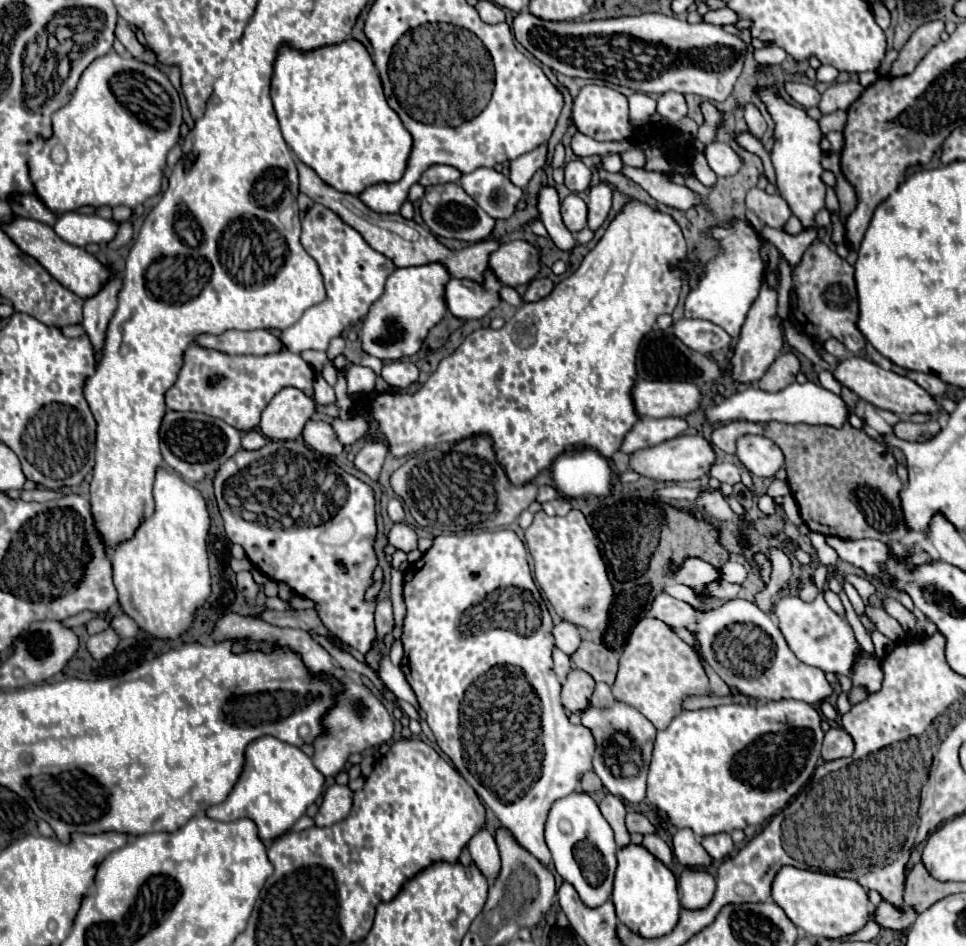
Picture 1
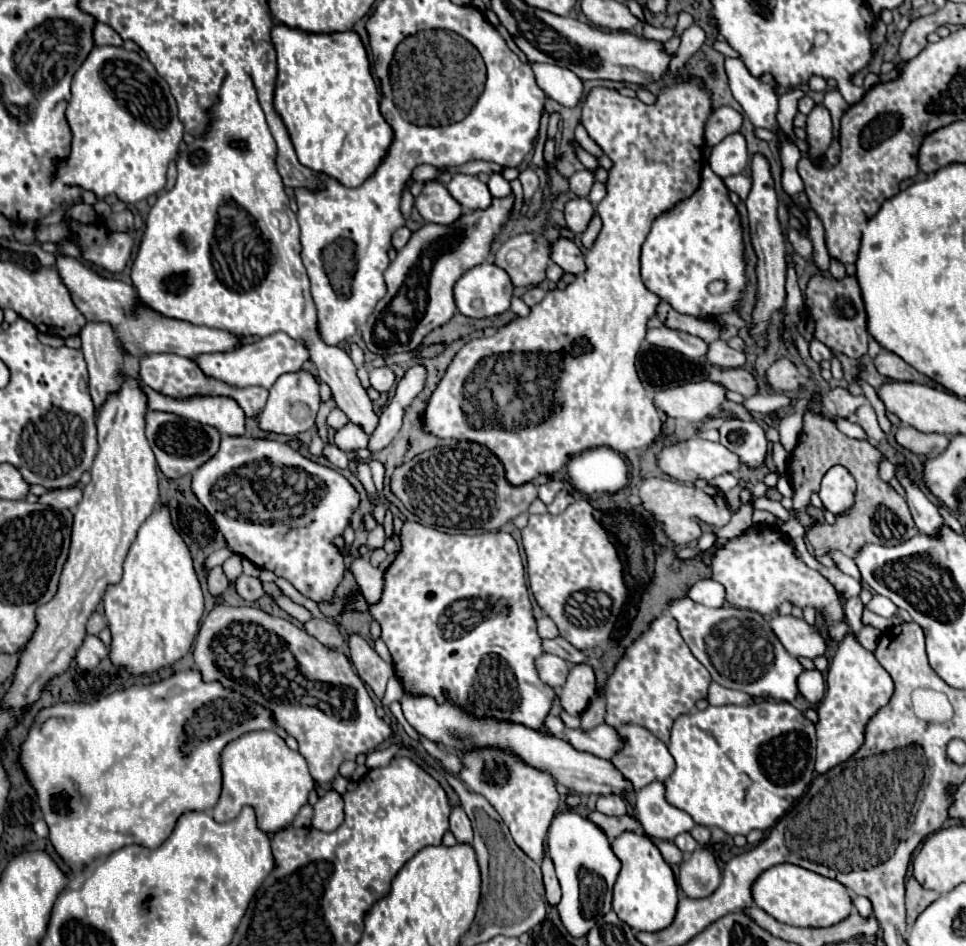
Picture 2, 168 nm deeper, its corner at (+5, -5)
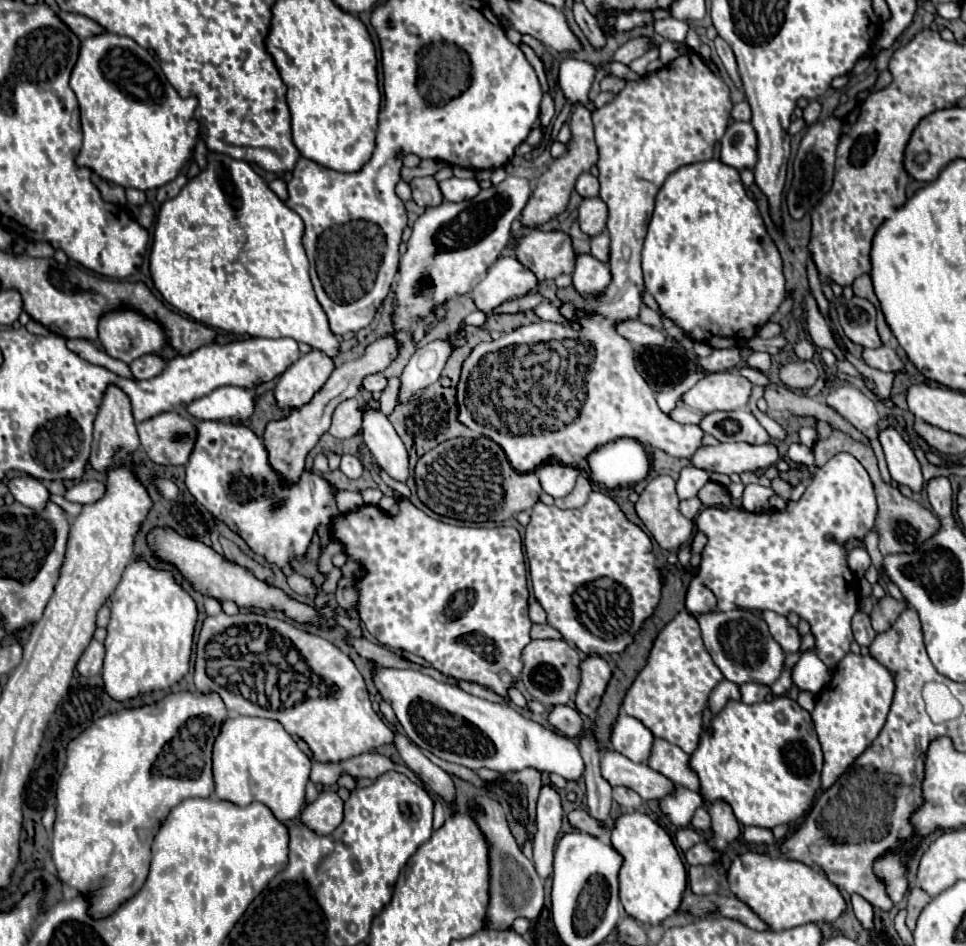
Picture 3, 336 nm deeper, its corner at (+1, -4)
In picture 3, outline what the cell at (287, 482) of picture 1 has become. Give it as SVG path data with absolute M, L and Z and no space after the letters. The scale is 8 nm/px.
M201 420L197 422L197 444L187 462L187 490L201 502L217 520L225 522L231 530L241 534L245 542L271 564L285 566L293 556L303 556L311 544L313 534L319 524L331 526L331 520L339 514L335 506L335 490L315 472L303 472L301 480L285 488L279 474L267 462L267 450L263 440L251 432L247 426L221 422L221 420Z

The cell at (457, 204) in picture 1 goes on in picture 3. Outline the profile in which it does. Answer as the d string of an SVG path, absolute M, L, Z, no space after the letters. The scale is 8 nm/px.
M423 176L423 178L413 178L409 182L411 192L413 192L413 200L417 206L421 208L429 208L429 206L439 206L443 202L441 190L437 186L437 180L433 176Z

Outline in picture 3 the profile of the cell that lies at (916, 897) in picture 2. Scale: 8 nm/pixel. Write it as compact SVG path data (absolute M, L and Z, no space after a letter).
M913 888L909 892L909 898L907 898L907 928L913 930L915 928L915 922L917 922L917 916L921 914L921 910L929 904L931 896L927 892L923 892L921 888Z

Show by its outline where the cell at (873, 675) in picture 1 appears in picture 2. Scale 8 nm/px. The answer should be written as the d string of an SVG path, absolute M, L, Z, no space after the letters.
M847 633L837 647L827 675L827 693L817 713L817 763L815 771L825 773L837 763L847 761L863 745L865 723L889 703L893 695L893 681L885 669L877 663L871 651L861 647L853 633Z

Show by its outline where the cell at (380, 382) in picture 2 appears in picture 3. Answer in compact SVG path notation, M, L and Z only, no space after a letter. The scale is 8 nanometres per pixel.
M371 374L371 376L363 378L361 386L369 392L381 392L387 386L387 378L383 374Z

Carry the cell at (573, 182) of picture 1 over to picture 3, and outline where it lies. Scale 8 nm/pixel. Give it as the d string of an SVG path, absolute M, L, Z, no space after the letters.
M589 172L581 174L577 184L575 184L575 190L583 196L583 198L593 198L593 196L599 196L599 180L595 176L591 176Z

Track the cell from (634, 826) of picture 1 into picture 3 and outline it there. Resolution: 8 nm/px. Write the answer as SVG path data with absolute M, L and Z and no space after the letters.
M573 810L573 812L569 812L569 824L575 830L579 830L579 832L585 832L585 834L591 834L591 836L597 836L597 838L605 834L605 830L601 828L601 824L595 818L591 818L585 810Z

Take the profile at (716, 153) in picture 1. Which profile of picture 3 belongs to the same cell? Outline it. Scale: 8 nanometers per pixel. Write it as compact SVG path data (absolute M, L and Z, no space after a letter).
M733 122L721 140L721 162L737 170L757 162L757 134L749 122Z

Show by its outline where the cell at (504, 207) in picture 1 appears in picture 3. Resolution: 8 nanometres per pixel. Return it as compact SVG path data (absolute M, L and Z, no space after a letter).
M453 176L449 180L439 182L439 190L441 190L443 198L449 202L463 202L463 200L477 196L481 188L475 180L461 180L461 178Z

